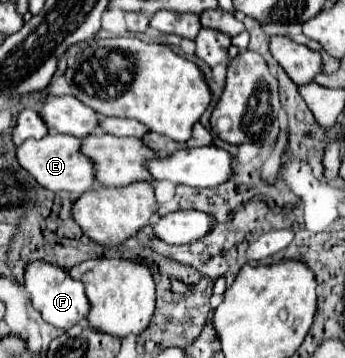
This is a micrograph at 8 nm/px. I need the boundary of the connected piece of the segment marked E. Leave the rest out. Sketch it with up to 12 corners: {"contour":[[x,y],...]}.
{"contour":[[27,139],[17,159],[45,189],[81,195],[95,165],[81,139]]}

